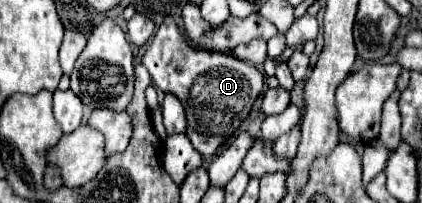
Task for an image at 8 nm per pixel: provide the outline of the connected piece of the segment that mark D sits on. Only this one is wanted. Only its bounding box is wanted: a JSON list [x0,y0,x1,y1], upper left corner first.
[142,17,264,157]

